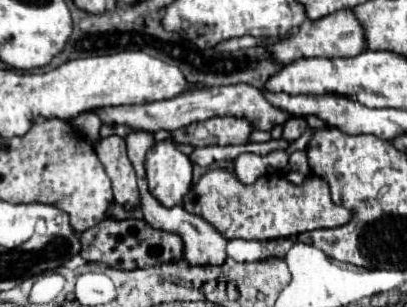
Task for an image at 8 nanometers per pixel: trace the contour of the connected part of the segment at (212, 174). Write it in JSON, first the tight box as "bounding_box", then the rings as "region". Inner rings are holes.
{"bounding_box":[182,169,352,241],"region":[[[212,169],[190,189],[182,207],[204,217],[226,239],[248,241],[268,241],[324,227],[340,227],[352,219],[348,209],[332,203],[328,183],[316,175],[304,179],[302,185],[292,185],[284,177],[268,173],[252,185],[242,185],[234,173],[226,169]]]}

